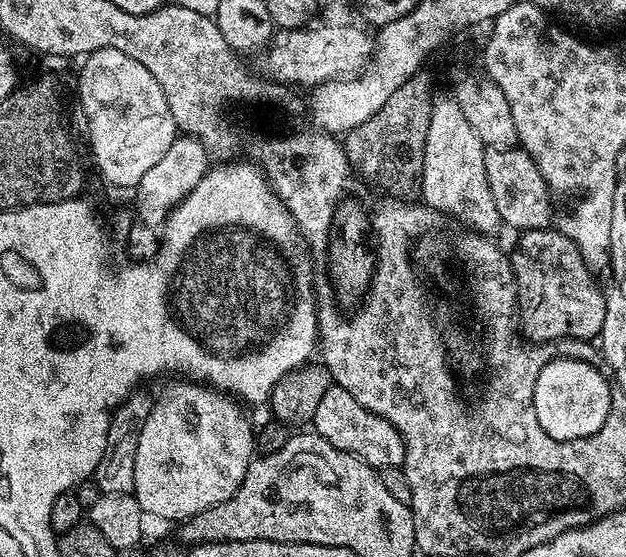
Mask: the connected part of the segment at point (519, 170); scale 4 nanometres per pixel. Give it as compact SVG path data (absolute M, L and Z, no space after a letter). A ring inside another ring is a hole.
M490 147L485 150L484 170L493 202L503 226L511 225L517 231L549 229L552 225L550 192L544 183L544 175L526 150L521 147Z

